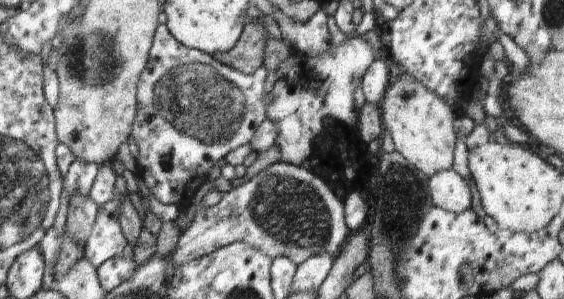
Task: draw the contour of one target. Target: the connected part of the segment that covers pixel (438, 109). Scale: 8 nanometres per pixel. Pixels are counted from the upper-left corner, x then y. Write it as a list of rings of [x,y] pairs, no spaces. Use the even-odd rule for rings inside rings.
[[[405,72],[389,85],[380,105],[384,129],[390,131],[390,138],[403,158],[429,178],[436,172],[453,168],[453,156],[457,142],[454,131],[452,103],[430,92],[420,80]]]

